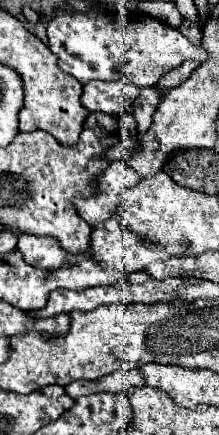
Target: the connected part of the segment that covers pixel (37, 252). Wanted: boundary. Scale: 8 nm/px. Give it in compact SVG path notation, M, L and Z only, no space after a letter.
M21 233L17 247L21 249L25 261L33 267L57 269L57 267L63 267L67 263L65 261L67 253L51 237L35 237L35 235Z

